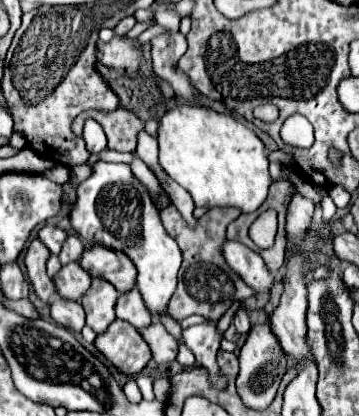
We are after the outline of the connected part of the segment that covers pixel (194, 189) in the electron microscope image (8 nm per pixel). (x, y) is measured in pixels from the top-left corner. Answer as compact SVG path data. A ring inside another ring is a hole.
M179 104L159 120L159 164L195 200L195 206L233 206L255 212L267 198L271 176L261 138L235 116L201 104Z

